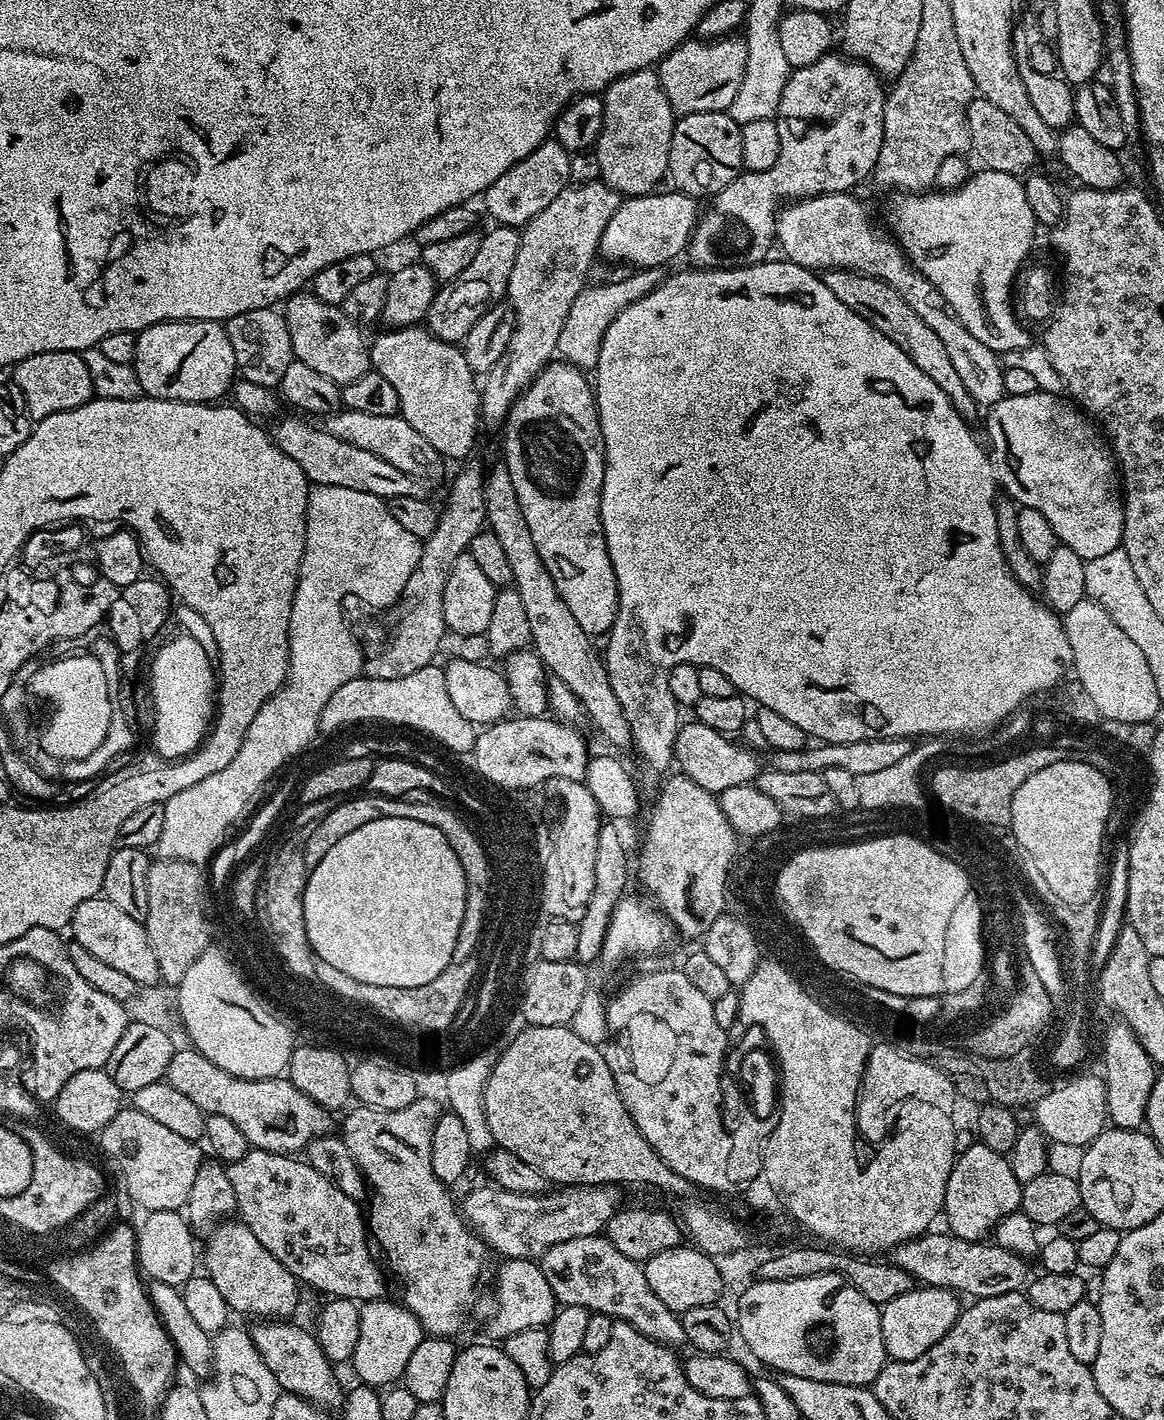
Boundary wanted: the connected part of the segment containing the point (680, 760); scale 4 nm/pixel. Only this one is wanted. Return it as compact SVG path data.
M699 722L681 723L676 729L676 740L672 743L674 764L683 775L689 776L702 790L718 794L730 786L742 786L755 781L762 771L762 764L756 761L752 752L747 752L743 743L735 744L735 739L723 736L718 730Z

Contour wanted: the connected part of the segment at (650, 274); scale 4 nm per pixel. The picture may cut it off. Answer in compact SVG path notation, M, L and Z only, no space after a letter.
M666 266L648 267L630 272L630 275L608 282L606 284L585 285L578 295L566 318L566 324L562 326L562 331L558 336L557 355L565 362L574 365L584 372L593 371L601 353L602 338L605 337L606 330L610 323L627 306L645 297L646 294L654 291L657 286L664 283L665 278L670 274Z

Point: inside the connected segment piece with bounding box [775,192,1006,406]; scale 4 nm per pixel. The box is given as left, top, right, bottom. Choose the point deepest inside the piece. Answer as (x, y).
(833, 230)

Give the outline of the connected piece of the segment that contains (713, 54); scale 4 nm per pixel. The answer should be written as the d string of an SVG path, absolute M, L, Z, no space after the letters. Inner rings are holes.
M733 34L722 40L689 38L660 61L660 85L677 117L727 112L730 102L734 102L738 94L738 86L742 86L745 64L746 42L743 35Z

